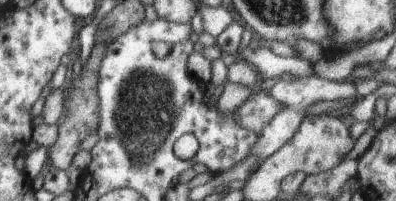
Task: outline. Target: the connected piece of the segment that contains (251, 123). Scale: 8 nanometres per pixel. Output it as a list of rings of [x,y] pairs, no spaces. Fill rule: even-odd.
[[[260,90],[257,93],[253,92],[233,113],[243,128],[259,135],[263,128],[268,128],[269,122],[277,112],[279,112],[279,102],[271,93]]]

